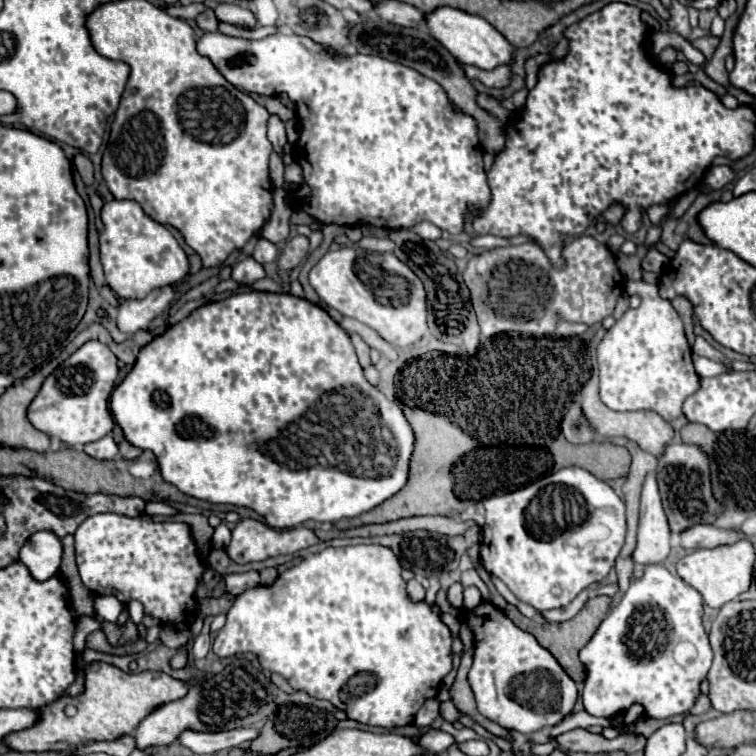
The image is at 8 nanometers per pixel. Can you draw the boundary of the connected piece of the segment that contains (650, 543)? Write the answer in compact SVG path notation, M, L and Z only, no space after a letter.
M648 473L640 497L638 545L634 549L636 563L662 563L670 553L670 527L662 507L656 473Z

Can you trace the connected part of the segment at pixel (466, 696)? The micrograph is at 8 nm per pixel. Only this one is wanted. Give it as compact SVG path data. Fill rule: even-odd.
M472 649L462 655L462 663L460 663L458 675L456 675L456 679L454 679L452 687L450 687L450 697L452 697L452 701L454 701L454 705L456 705L456 709L458 709L460 713L470 715L470 717L472 717L476 723L480 723L486 731L504 737L508 731L506 731L504 727L500 727L498 723L490 721L488 717L480 715L478 709L476 709L474 693L472 693L472 689L470 689L470 685L468 685L468 679L466 679L466 675L468 675L468 671L470 671L470 665L472 665Z

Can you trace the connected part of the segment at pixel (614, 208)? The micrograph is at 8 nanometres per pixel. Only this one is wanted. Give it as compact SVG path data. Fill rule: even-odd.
M618 203L610 205L610 207L604 211L606 221L608 221L608 223L614 223L614 225L618 225L618 223L620 223L622 215L624 215L624 207L622 207L622 205L618 205Z

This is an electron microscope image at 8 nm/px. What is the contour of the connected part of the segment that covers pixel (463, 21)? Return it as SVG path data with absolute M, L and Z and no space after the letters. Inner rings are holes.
M440 7L434 13L426 15L426 27L430 29L432 37L438 37L438 41L442 41L442 45L446 45L446 49L454 53L454 57L464 65L474 65L484 71L492 71L500 65L514 63L512 43L496 27L492 27L486 19L478 15L470 15L452 7Z

